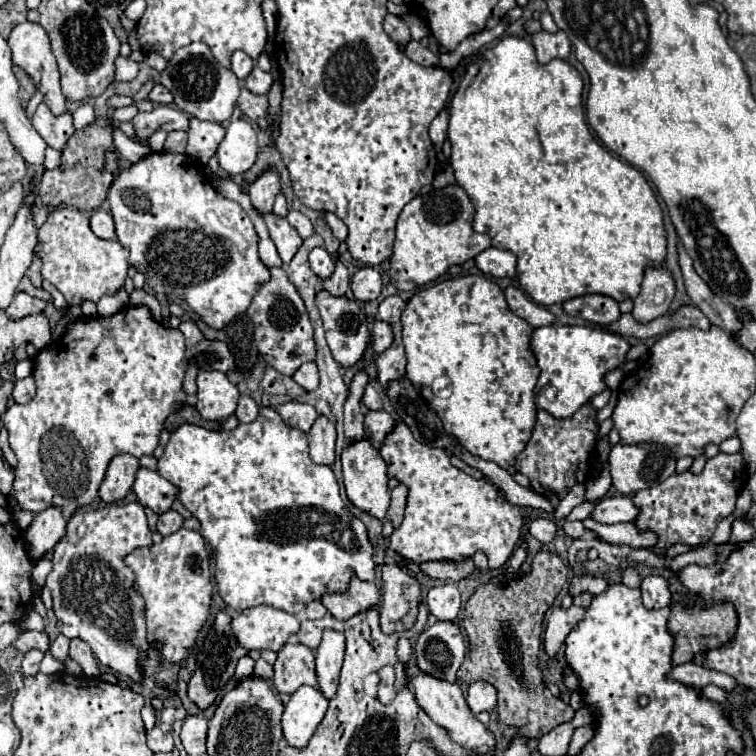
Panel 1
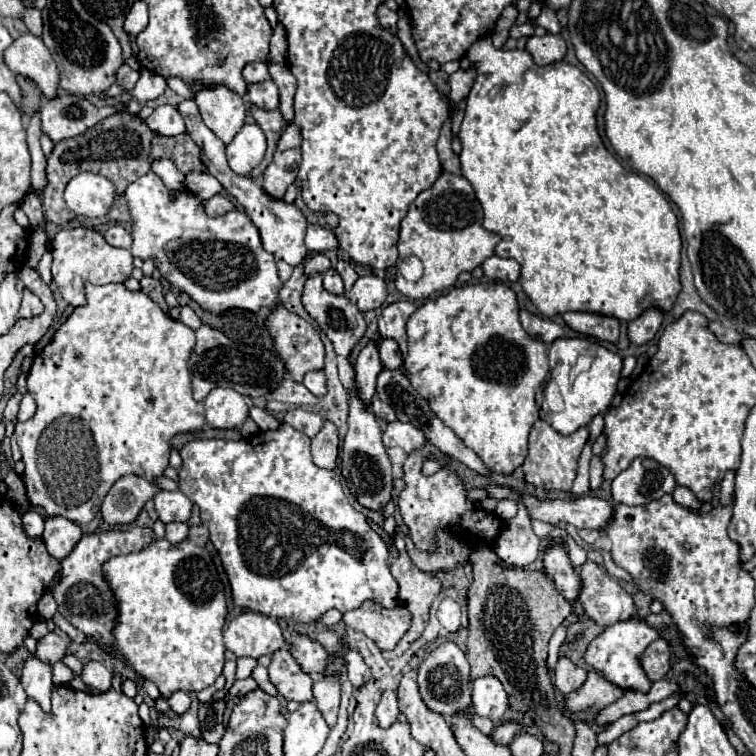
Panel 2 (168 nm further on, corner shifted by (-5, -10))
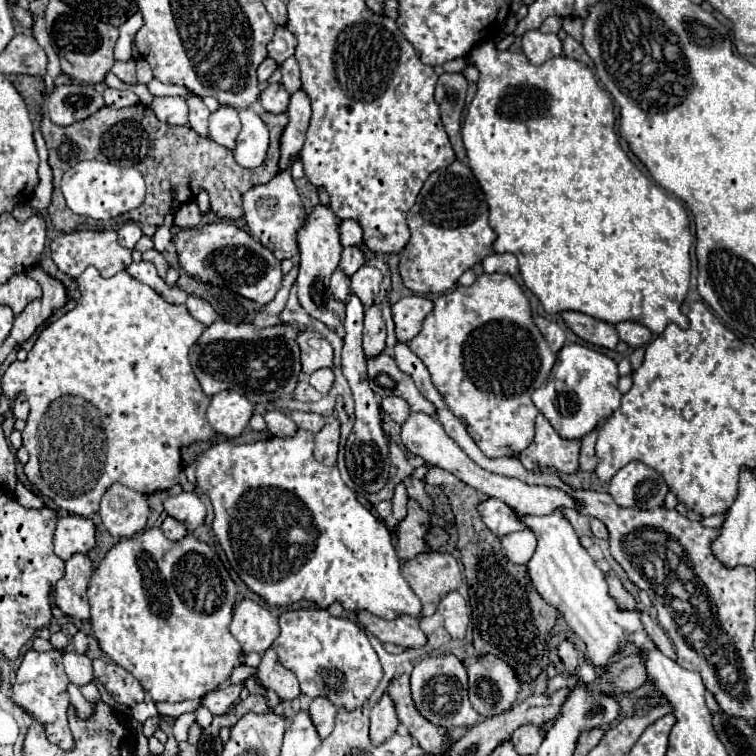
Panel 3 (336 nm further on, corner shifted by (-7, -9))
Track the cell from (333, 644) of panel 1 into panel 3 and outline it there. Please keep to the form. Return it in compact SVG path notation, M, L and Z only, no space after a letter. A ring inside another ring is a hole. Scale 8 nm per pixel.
M316 697L308 709L316 731L320 733L322 739L326 739L332 731L334 731L334 721L336 721L336 707L332 705L332 701L328 701L328 697Z

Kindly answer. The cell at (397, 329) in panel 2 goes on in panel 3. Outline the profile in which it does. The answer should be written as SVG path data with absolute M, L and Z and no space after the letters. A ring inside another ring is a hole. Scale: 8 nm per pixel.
M402 297L392 303L392 321L396 325L396 337L404 343L412 341L420 333L424 317L432 311L432 299L428 297Z

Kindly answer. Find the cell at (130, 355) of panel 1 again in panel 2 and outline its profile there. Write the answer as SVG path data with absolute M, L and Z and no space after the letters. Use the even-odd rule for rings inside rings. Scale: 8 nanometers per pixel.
M86 282L86 304L84 306L76 306L74 312L68 316L68 320L56 330L52 342L48 346L44 346L42 352L38 352L32 360L30 372L26 376L28 382L28 392L34 396L36 400L36 414L26 420L16 424L16 436L18 436L18 446L22 450L22 460L26 462L26 470L22 474L22 480L26 484L28 490L28 500L32 506L40 506L48 516L64 516L76 524L84 524L90 522L98 510L100 504L106 496L106 492L110 490L110 486L126 476L126 474L136 474L140 478L146 478L148 482L154 482L156 478L164 476L164 470L168 466L168 458L170 458L170 440L176 434L186 434L186 432L200 432L204 426L204 406L202 402L196 402L192 398L192 386L190 386L190 372L188 372L188 356L196 344L196 336L194 330L188 328L186 324L170 318L168 314L164 314L160 310L160 306L156 302L152 302L142 290L128 290L122 282L118 284L106 284L106 286L94 286Z

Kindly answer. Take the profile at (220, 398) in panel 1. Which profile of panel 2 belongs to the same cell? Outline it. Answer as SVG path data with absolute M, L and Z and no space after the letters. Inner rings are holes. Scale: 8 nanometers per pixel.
M214 388L204 400L204 408L212 428L238 428L248 418L246 398L232 388Z

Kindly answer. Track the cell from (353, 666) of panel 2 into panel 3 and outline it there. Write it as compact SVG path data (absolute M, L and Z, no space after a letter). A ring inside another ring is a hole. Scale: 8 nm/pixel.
M300 609L280 615L282 633L272 643L280 663L292 669L300 681L300 691L308 697L324 695L336 707L356 709L376 689L382 667L364 629L346 617L332 617L326 609Z

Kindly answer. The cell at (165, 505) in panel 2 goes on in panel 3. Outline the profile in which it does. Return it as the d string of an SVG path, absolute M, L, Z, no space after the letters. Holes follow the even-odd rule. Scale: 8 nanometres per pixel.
M180 493L180 495L172 495L164 501L164 511L186 523L188 525L188 531L192 533L196 527L200 527L204 523L204 517L206 517L206 507L204 503L198 499L196 493Z

